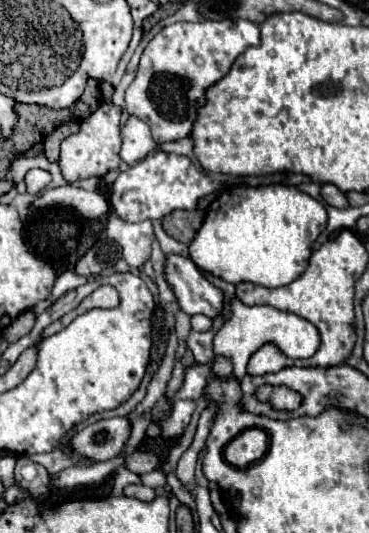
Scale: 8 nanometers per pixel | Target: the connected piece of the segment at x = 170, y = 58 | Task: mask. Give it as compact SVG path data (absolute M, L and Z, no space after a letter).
M245 19L201 20L163 27L141 55L135 81L125 93L129 115L145 121L159 143L187 137L197 117L197 101L205 89L229 73L233 61L247 49L259 45L259 25Z

